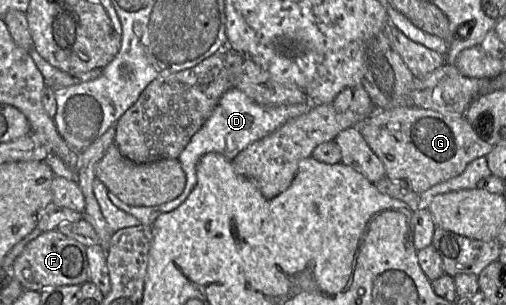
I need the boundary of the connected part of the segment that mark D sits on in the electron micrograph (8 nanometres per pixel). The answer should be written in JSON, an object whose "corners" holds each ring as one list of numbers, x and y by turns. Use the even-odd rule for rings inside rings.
{"corners":[[231,88,220,98,217,106,203,126,192,136,189,143,177,158,186,174,184,191,175,199,156,206,131,206,108,191,111,202,124,212,136,217,141,225,151,226,162,213,170,212,180,206,188,197,196,184,196,165,200,158,209,152,222,154,228,160,234,158,249,145,276,131,284,123,297,116,307,113,312,108,310,102,302,104,282,104,264,106,254,102,244,92]]}

